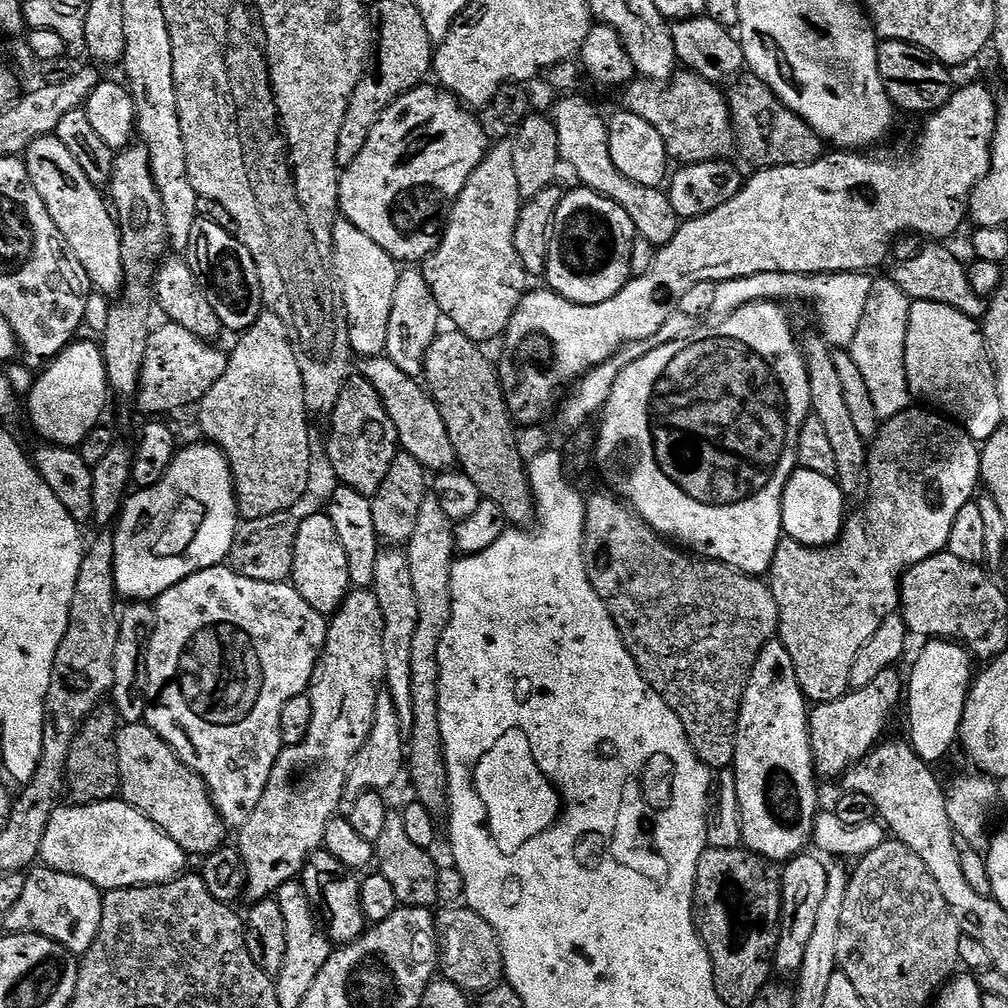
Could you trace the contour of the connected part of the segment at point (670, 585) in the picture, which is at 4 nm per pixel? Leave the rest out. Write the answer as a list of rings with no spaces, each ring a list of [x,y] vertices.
[[[603,491],[594,493],[592,497],[589,495],[586,500],[584,561],[588,567],[590,582],[598,594],[598,598],[602,598],[602,602],[606,602],[606,606],[610,610],[610,618],[614,618],[614,626],[618,626],[618,634],[622,638],[626,650],[630,650],[642,678],[646,678],[648,685],[663,698],[666,706],[670,706],[670,710],[674,710],[674,714],[678,714],[697,758],[710,770],[732,768],[736,759],[736,723],[740,717],[740,707],[748,679],[754,670],[754,662],[758,662],[758,654],[762,654],[762,646],[766,646],[772,641],[780,627],[780,611],[774,602],[772,589],[763,579],[748,576],[745,572],[740,572],[728,564],[720,564],[716,560],[689,554],[679,547],[676,547],[677,549],[668,548],[669,541],[659,532],[655,532],[639,514],[632,511],[625,501],[611,491]]]

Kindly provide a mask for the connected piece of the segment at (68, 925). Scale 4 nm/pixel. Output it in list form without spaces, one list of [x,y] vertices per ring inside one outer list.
[[[36,866],[25,875],[26,887],[22,899],[10,910],[3,927],[9,933],[29,932],[45,936],[61,944],[73,956],[83,957],[90,950],[94,938],[98,938],[98,926],[102,926],[102,902],[104,892],[86,878],[59,872],[53,868]]]

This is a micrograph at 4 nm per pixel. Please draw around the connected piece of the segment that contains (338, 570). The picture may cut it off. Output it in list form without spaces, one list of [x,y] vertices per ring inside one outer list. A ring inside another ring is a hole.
[[[320,510],[300,520],[294,542],[294,566],[290,583],[325,618],[335,616],[344,604],[352,588],[350,566],[346,566],[346,553],[342,550],[342,542],[338,542],[338,533],[334,531],[334,522],[330,522],[327,511]]]

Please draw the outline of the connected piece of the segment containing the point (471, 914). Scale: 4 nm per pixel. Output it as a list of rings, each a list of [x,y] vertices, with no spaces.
[[[467,906],[446,909],[436,916],[436,934],[440,946],[438,968],[443,979],[454,982],[454,986],[469,994],[483,994],[502,983],[504,959],[500,939],[490,922],[483,920],[477,912]]]

